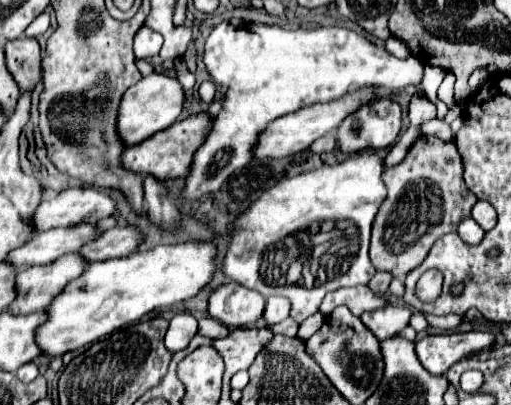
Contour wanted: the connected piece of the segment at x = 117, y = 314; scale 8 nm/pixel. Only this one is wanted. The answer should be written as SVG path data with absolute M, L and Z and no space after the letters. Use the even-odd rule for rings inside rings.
M211 243L161 245L145 253L89 263L85 271L55 295L47 307L47 319L35 329L41 355L57 357L81 349L123 325L137 323L149 311L169 307L199 293L211 281L215 269L215 247Z

